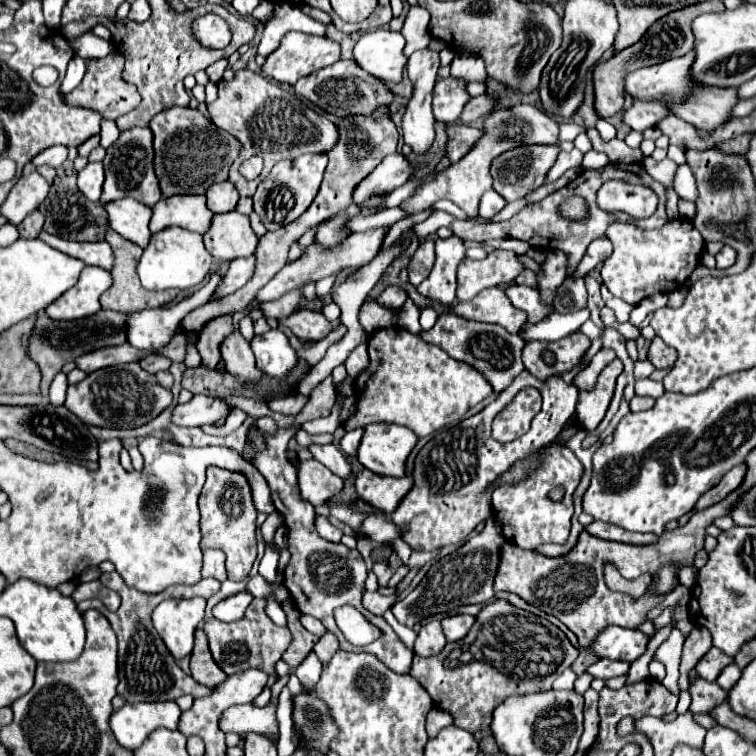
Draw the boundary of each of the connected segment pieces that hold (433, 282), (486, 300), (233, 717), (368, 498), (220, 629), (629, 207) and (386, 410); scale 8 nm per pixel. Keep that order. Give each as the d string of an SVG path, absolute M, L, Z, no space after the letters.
M458 236L436 240L436 262L430 276L416 286L416 292L424 298L436 300L444 306L454 302L456 292L456 266L466 258L464 240Z
M486 288L468 302L458 302L452 312L474 322L492 322L504 326L510 334L518 334L526 324L526 314L508 302L502 288Z
M290 673L280 677L271 687L271 701L267 706L257 707L252 704L246 706L230 706L220 716L220 730L224 734L246 734L246 732L260 732L266 734L277 745L279 739L276 710L279 694L289 680Z
M362 470L356 474L356 494L376 510L392 514L404 496L412 490L414 480L410 476L404 478L390 478L378 476L370 470Z
M254 598L254 602L246 610L246 616L238 622L228 624L228 622L220 622L216 618L208 620L204 624L204 632L208 638L208 648L212 652L212 658L226 674L228 674L228 670L234 670L234 666L254 666L254 668L264 670L270 676L276 676L274 666L292 640L288 628L280 628L268 618L266 598Z
M606 180L596 194L596 204L604 212L626 212L632 218L648 218L658 208L658 194L642 184Z
M390 326L378 330L368 340L368 352L370 366L362 372L362 378L356 380L358 404L356 414L344 424L346 430L386 422L406 426L422 438L460 420L468 408L492 394L492 386L482 374L476 374L476 370L470 370L470 366L462 362L454 362L442 348L426 344L404 328Z

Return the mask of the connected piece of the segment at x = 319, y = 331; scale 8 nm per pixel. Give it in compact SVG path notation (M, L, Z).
M300 308L288 320L280 320L280 324L288 326L302 342L318 342L326 338L332 328L338 326L338 320L330 322L322 312Z

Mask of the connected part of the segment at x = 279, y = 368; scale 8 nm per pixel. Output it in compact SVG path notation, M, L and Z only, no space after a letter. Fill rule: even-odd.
M270 330L262 336L254 336L250 346L256 356L256 366L276 380L288 378L298 364L296 350L280 330Z

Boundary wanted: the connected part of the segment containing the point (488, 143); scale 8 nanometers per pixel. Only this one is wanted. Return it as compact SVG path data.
M518 104L510 110L496 110L486 120L482 132L484 132L482 142L478 142L478 146L474 146L474 150L470 150L470 154L466 154L466 158L462 158L462 162L454 162L444 172L440 172L434 182L418 188L416 194L402 204L402 208L406 212L414 214L414 212L426 210L434 202L446 198L446 200L452 200L456 206L460 206L468 216L478 216L480 198L486 190L492 188L492 176L490 176L492 160L498 154L502 154L506 150L512 150L514 146L556 144L556 140L558 140L558 122L554 118L550 118L548 114L542 114L540 108L534 108L534 106L528 106L528 104Z

